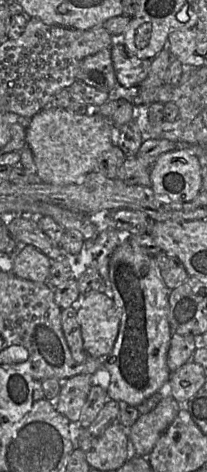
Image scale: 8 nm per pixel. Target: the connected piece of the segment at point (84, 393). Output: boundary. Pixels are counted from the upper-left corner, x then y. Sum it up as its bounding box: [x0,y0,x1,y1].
[54,374,92,422]

